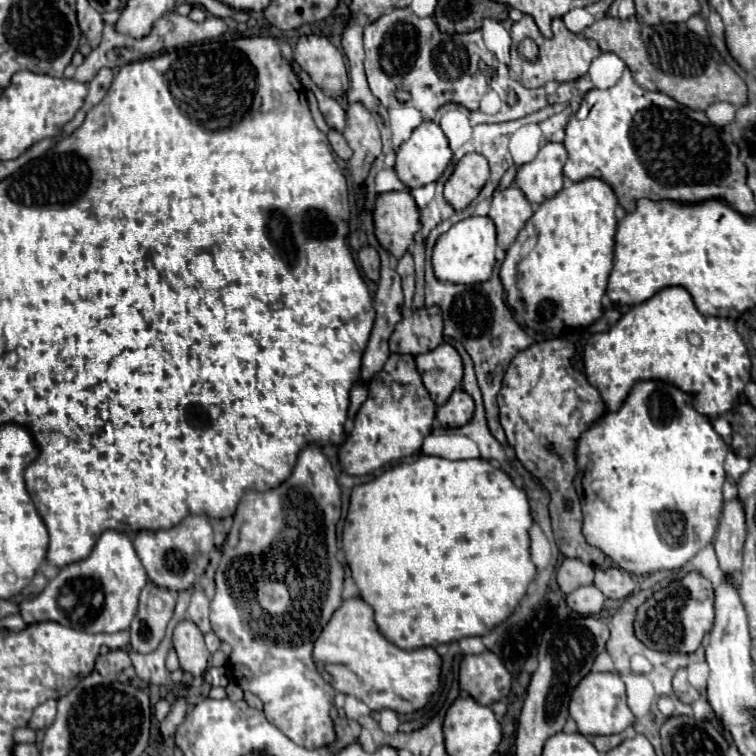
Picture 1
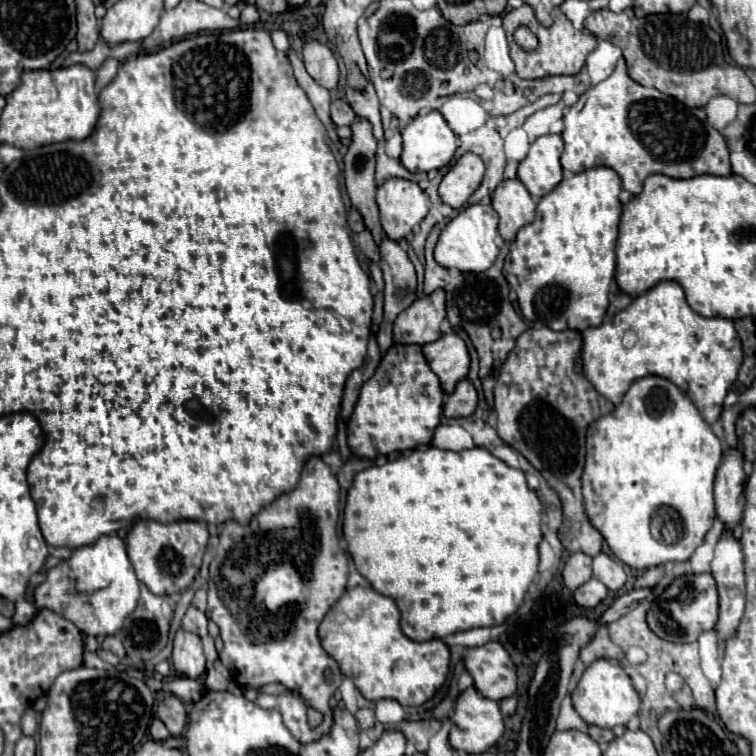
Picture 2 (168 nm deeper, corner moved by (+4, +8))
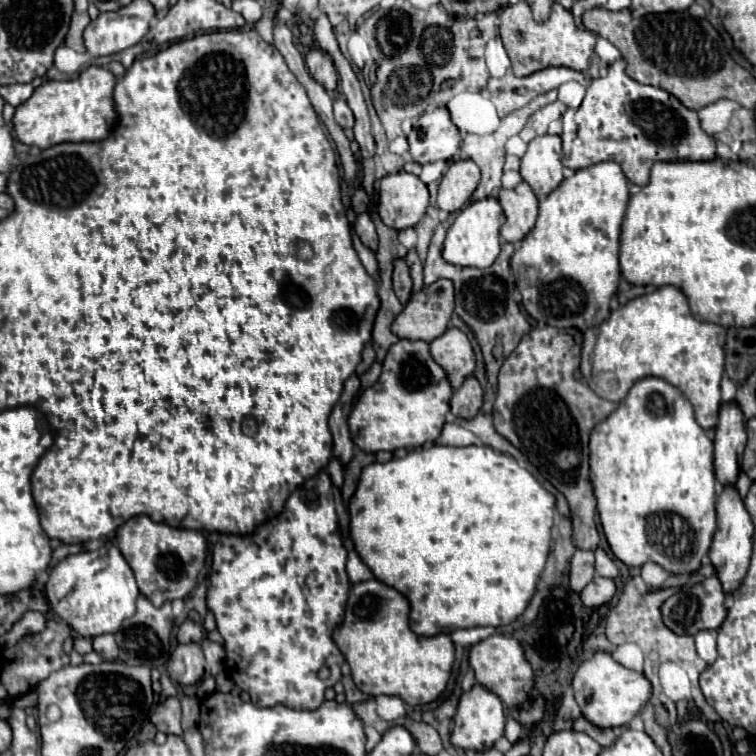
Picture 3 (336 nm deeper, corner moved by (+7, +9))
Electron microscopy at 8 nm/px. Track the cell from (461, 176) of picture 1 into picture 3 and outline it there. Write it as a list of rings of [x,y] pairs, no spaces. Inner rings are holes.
[[[469,160],[453,162],[439,184],[437,206],[445,212],[457,212],[469,202],[477,184],[479,184],[479,170],[475,162]]]

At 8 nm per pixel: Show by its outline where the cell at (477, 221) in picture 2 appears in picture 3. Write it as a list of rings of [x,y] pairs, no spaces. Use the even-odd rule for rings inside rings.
[[[483,198],[465,206],[447,232],[447,238],[443,244],[443,258],[455,266],[489,268],[497,260],[501,250],[501,244],[499,244],[501,216],[503,216],[503,208],[497,198]]]

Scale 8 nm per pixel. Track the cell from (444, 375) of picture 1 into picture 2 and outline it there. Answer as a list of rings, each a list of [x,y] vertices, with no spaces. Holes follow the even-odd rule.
[[[454,333],[442,335],[438,341],[424,345],[422,353],[430,369],[438,375],[444,393],[452,393],[456,383],[468,375],[468,349],[464,341]]]

